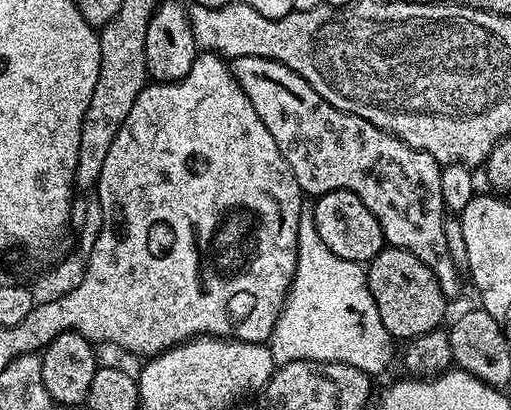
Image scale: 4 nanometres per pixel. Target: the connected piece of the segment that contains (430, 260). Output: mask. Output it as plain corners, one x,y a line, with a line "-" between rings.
241,56
234,59
233,73
237,84
241,84
241,92
245,92
245,96
249,96
249,104
253,104
253,109
256,110
257,116
261,116
261,124
265,124
265,128
269,128
269,136
273,136
273,140
277,140
277,148
281,148
281,156
285,156
285,160
289,164
289,168
293,172
293,176
304,195
318,196
334,190
348,190
357,196
361,196
361,204
365,204
365,208
369,208
369,212
373,212
373,216
377,216
377,224
381,224
384,243
387,246
396,246
402,250
413,252
413,256
417,256
417,260
421,260
431,269
433,276
437,276
443,295
449,300
455,300
455,297
459,294
459,289
463,286
462,280
459,279
461,266
453,262
452,257
449,256
448,245
445,244
444,229
442,227
445,207
441,196
441,176
439,175
441,167
438,162
433,160
433,156
429,156
429,152
421,152
417,148
405,144
393,134
386,134
381,128
369,124
369,120
361,120
361,116
353,116
352,114
346,114
343,110
333,108
303,77
297,72
285,68
285,64
274,62
261,56

